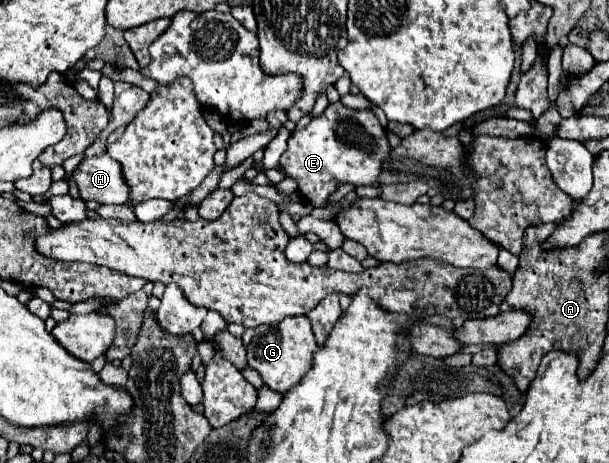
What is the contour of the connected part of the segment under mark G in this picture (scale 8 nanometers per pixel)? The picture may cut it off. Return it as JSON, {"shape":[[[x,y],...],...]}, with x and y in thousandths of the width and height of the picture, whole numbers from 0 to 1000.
{"shape":[[[471,685],[452,702],[425,702],[419,706],[415,737],[406,745],[406,784],[429,810],[432,827],[448,844],[468,849],[484,836],[498,810],[514,788],[514,758],[521,754],[517,724],[511,719],[507,689],[498,685]]]}

